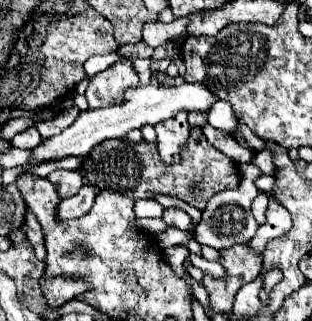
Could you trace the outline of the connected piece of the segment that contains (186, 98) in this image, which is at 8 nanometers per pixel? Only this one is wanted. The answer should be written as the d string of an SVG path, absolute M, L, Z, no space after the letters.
M183 83L183 85L177 85L177 87L169 87L169 89L151 87L151 85L127 89L121 105L81 111L79 117L67 129L63 129L55 137L49 137L49 139L41 141L39 147L35 147L31 151L33 157L31 157L29 165L37 165L39 161L57 161L57 159L63 159L63 157L83 157L95 145L99 145L105 139L125 137L129 133L129 129L141 129L145 123L155 125L159 121L175 117L183 109L187 109L187 111L207 111L215 101L219 101L219 97L215 97L215 93L211 93L205 85L199 85L199 83Z

